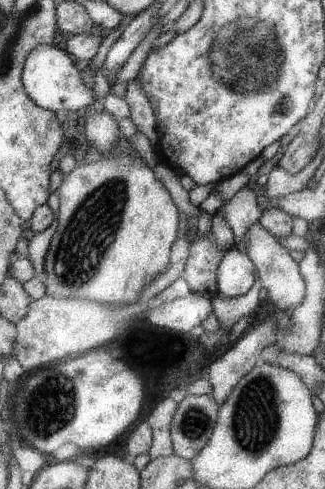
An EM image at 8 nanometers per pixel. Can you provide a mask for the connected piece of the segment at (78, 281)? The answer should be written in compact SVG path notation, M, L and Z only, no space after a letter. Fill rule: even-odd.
M135 153L91 158L62 176L57 188L57 226L43 258L45 294L93 300L113 308L135 304L145 285L167 268L170 248L177 238L179 214L169 192Z

